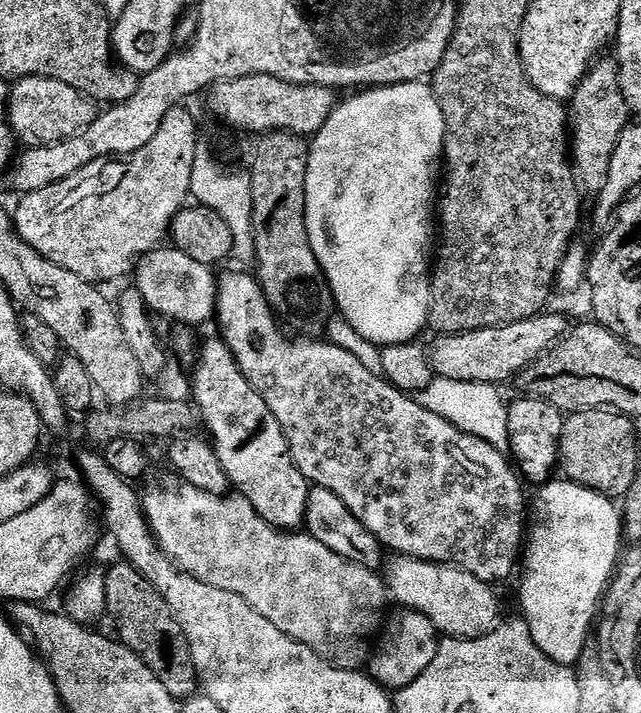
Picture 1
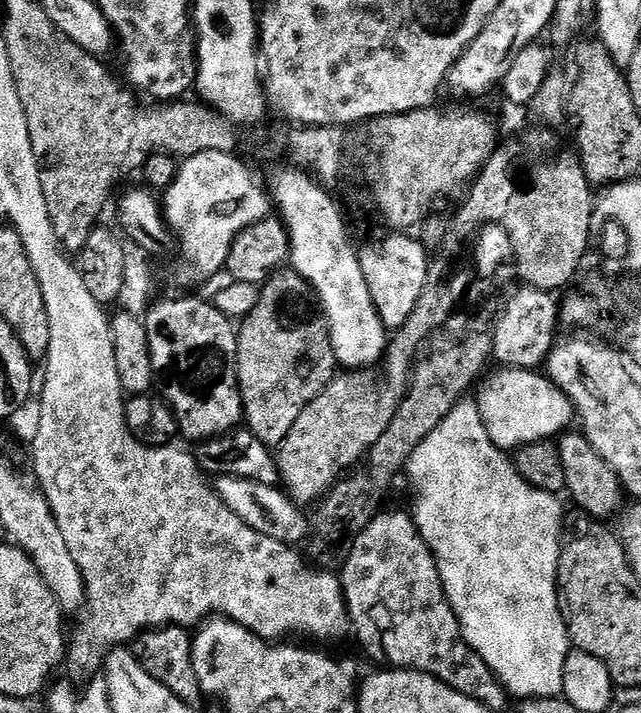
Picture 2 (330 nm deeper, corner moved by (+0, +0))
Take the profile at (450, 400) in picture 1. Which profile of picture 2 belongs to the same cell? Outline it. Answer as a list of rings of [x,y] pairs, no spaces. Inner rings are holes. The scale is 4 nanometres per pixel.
[[[472,398],[460,400],[443,422],[420,443],[418,450],[414,450],[414,454],[407,462],[406,472],[412,475],[412,484],[417,488],[414,519],[420,527],[424,539],[432,547],[433,554],[436,555],[436,562],[440,566],[440,577],[444,583],[448,601],[456,609],[456,617],[460,619],[464,626],[464,639],[489,664],[513,697],[560,696],[564,690],[564,678],[568,671],[570,659],[570,653],[568,653],[568,648],[570,649],[570,624],[566,619],[565,609],[562,607],[562,589],[559,585],[560,554],[562,551],[560,535],[564,532],[564,504],[560,501],[561,497],[554,492],[542,492],[534,485],[527,484],[520,477],[520,472],[515,463],[509,459],[503,449],[491,440],[477,401]]]

